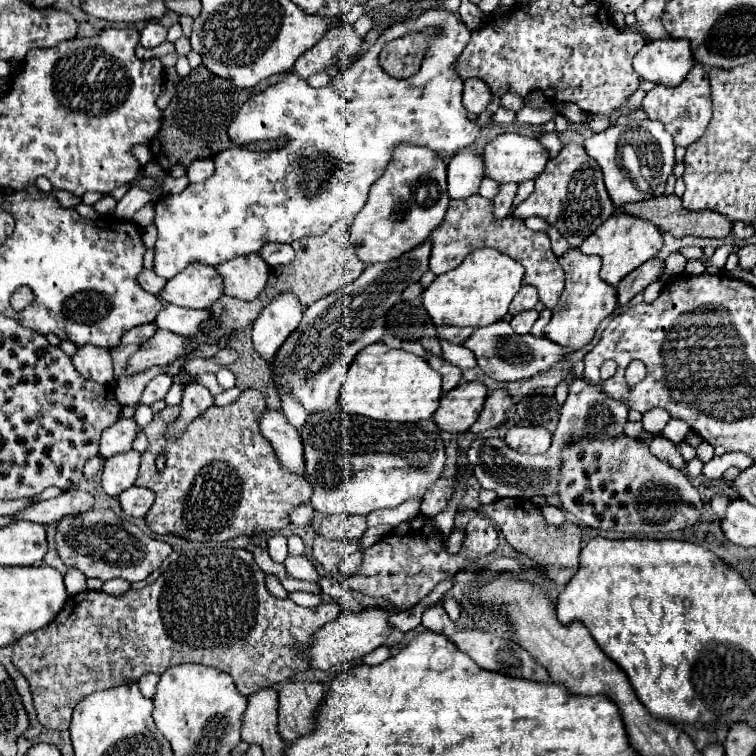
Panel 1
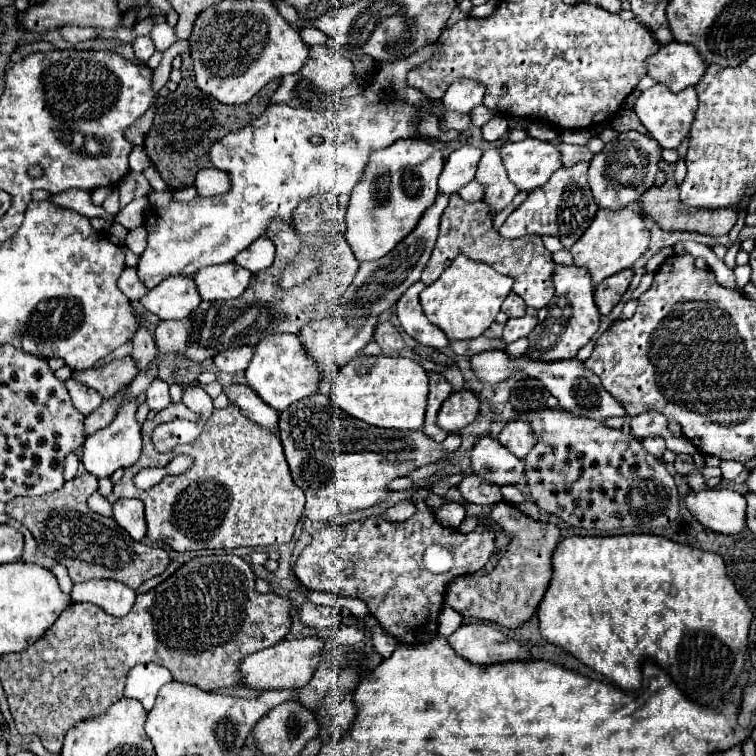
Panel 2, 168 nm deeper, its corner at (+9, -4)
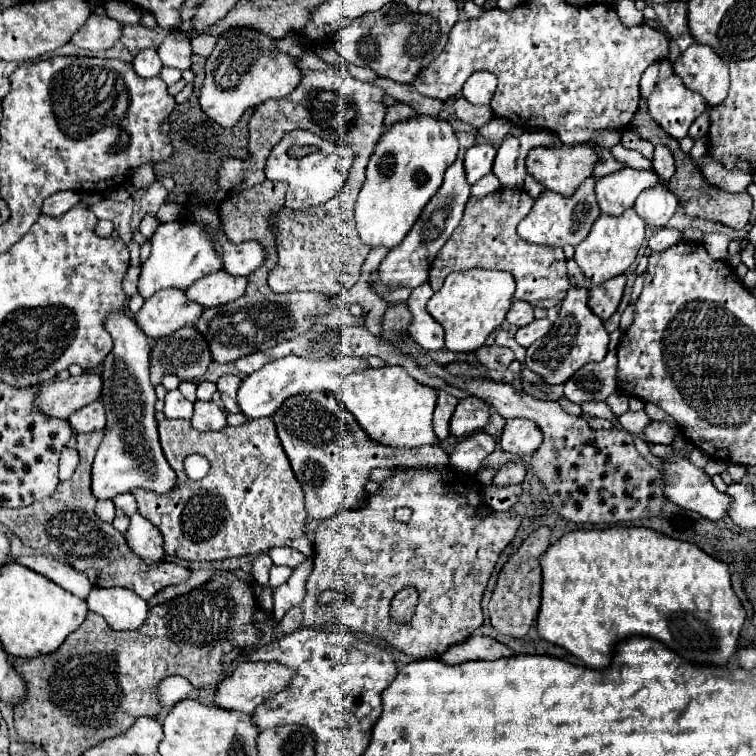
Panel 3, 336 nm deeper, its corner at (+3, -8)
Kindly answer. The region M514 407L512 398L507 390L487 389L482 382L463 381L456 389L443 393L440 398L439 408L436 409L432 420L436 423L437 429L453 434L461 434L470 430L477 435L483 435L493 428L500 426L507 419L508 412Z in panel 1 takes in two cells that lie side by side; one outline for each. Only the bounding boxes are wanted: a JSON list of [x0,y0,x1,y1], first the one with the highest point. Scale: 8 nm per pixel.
[[432,380,488,435],[469,390,514,436]]

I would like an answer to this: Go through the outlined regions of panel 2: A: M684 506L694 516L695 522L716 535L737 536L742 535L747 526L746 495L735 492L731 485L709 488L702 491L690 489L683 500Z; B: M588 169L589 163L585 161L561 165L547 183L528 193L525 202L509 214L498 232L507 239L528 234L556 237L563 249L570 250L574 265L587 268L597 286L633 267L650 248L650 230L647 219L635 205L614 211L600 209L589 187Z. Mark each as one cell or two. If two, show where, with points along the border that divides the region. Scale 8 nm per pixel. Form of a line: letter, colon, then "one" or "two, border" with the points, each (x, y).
A: one
B: two, border (600, 209), (586, 229), (570, 249)

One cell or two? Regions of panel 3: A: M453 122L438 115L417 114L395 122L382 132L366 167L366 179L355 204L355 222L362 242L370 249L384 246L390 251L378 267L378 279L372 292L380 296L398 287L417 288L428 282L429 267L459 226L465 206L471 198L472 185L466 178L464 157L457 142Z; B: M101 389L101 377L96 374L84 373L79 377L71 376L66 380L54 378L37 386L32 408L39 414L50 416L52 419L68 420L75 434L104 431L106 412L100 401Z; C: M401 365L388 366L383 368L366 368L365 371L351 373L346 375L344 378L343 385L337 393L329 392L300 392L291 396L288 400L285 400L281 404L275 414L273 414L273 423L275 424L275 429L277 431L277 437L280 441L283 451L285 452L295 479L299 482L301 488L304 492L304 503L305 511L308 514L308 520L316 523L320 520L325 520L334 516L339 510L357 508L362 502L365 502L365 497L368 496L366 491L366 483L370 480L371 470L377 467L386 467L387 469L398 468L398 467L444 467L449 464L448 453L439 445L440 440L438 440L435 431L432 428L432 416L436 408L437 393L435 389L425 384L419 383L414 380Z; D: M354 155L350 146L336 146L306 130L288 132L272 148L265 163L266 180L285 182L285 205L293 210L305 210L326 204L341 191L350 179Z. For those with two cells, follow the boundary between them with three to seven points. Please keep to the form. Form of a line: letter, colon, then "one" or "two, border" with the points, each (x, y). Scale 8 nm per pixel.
A: two, border (459, 154), (444, 170), (440, 186), (422, 207), (405, 235), (390, 249)
B: two, border (99, 399), (81, 406), (68, 419)
C: two, border (335, 394), (361, 429), (378, 443), (399, 447), (438, 444)
D: one

